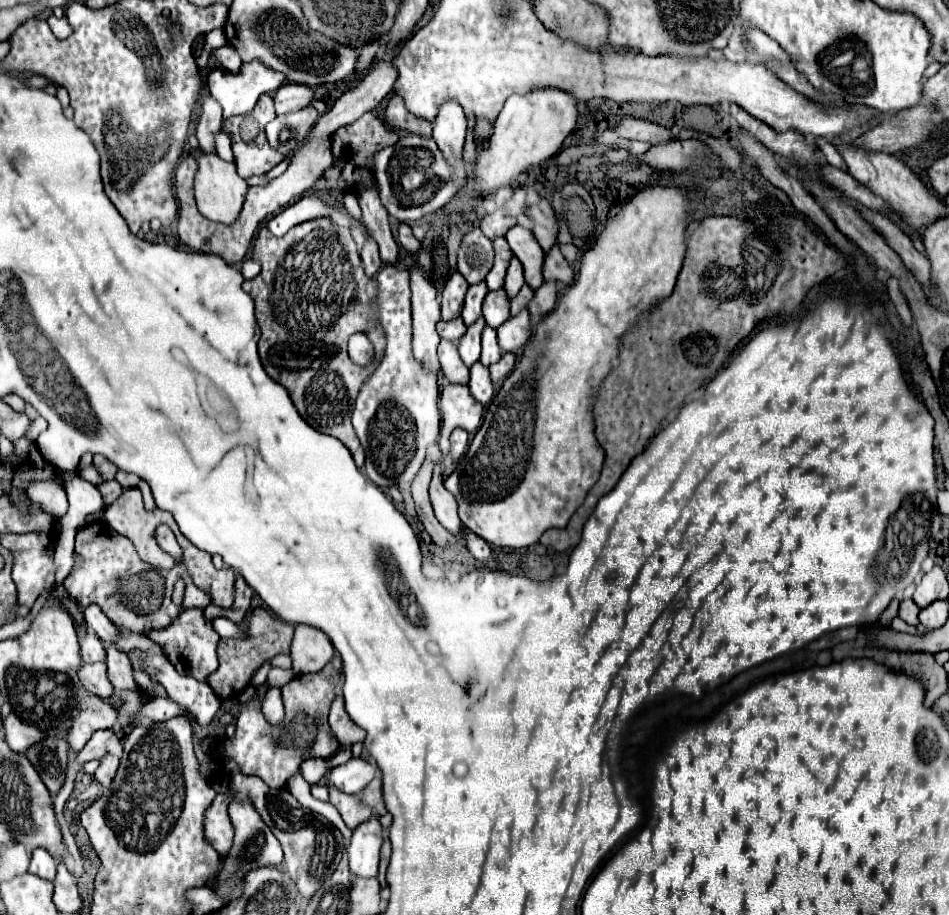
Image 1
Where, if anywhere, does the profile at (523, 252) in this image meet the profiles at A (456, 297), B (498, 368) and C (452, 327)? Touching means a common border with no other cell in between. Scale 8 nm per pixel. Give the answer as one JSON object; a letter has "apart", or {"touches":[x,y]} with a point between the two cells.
{"A":"apart","B":"apart","C":"apart"}

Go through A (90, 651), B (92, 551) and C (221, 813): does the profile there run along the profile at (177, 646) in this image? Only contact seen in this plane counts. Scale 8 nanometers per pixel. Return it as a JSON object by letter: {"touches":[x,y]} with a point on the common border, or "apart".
{"A":"apart","B":{"touches":[174,620]},"C":"apart"}

